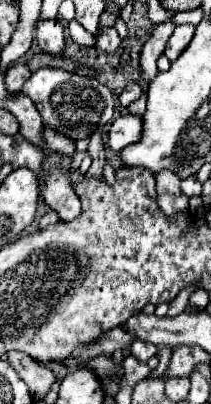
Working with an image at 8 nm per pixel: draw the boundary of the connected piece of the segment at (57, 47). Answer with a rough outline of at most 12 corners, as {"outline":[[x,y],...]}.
{"outline":[[58,20],[36,24],[42,52],[64,54],[64,28]]}

